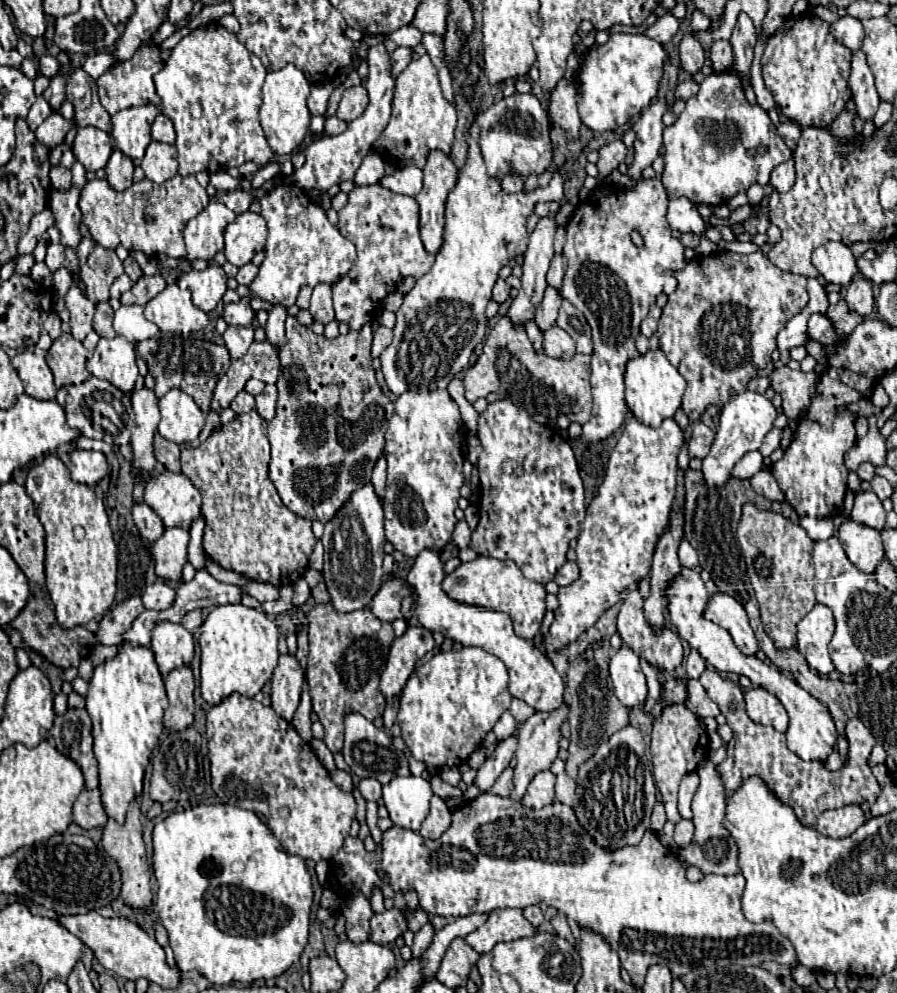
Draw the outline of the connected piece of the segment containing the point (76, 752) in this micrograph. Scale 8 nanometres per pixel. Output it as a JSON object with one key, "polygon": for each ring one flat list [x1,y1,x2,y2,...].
{"polygon":[[68,709,64,715,58,715,54,719,54,727,50,729,50,735,54,737,56,749,62,755,70,757,80,767,84,781,86,781,86,789,96,789,98,787,98,763,92,753,92,723,90,723,86,709]]}

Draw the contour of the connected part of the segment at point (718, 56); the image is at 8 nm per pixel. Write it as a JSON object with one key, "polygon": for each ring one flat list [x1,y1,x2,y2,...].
{"polygon":[[714,41,710,49,710,63,716,73,728,71,732,67,732,49,730,41]]}

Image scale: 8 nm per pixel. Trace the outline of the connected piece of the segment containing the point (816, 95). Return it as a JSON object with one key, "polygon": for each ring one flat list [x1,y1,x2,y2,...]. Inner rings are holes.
{"polygon":[[804,15,804,17,786,17,784,25,768,39,760,63,762,63,764,85,766,89,772,91,776,107,784,117,798,121,802,127,828,127,850,99,848,89,850,59,852,51,846,49,840,41,836,41,836,37,830,31,830,23,814,15]]}

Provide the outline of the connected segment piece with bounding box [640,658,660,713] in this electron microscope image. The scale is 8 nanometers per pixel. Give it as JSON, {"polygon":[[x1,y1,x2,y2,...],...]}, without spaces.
{"polygon":[[640,658,640,665,646,676,648,695,644,704,644,711,649,713,654,705,655,700,660,696,660,684,658,681,658,671,652,667,645,659]]}

